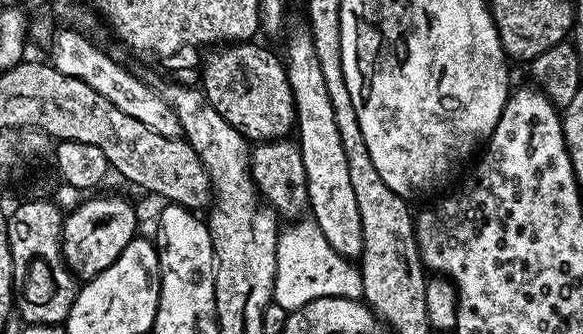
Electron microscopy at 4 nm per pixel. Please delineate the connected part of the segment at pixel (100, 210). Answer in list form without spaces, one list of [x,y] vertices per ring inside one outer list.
[[[103,195],[100,199],[87,197],[76,211],[67,211],[63,220],[63,260],[67,262],[76,280],[86,281],[97,277],[97,273],[105,273],[117,257],[121,257],[121,249],[136,238],[135,207],[127,199],[119,195]]]

